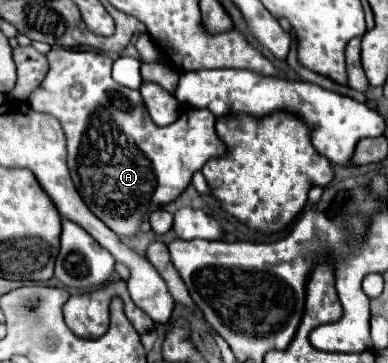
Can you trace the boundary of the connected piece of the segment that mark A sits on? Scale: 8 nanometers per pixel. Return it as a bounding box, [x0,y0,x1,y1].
[28,48,226,236]

